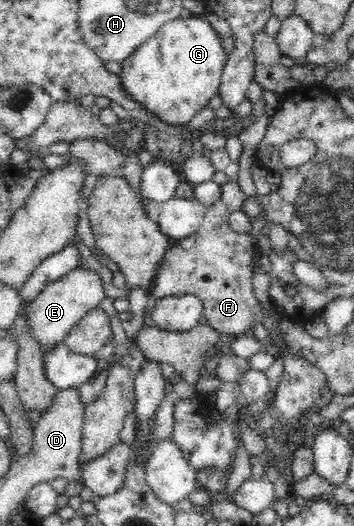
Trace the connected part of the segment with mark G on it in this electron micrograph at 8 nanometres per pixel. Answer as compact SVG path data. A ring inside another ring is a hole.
M201 16L177 18L161 26L122 62L122 88L165 124L189 124L217 95L228 54L218 32Z

